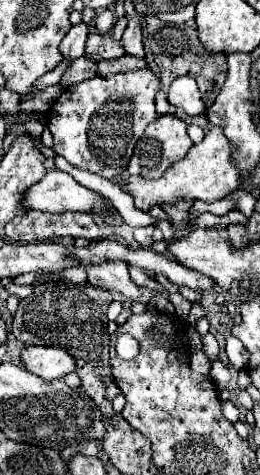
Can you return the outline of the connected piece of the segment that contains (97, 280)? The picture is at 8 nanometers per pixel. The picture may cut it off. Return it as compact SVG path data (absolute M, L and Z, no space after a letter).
M109 261L99 267L85 267L87 271L87 281L95 287L103 287L111 293L121 293L123 299L127 301L141 301L143 293L141 289L131 281L127 265L123 261Z

